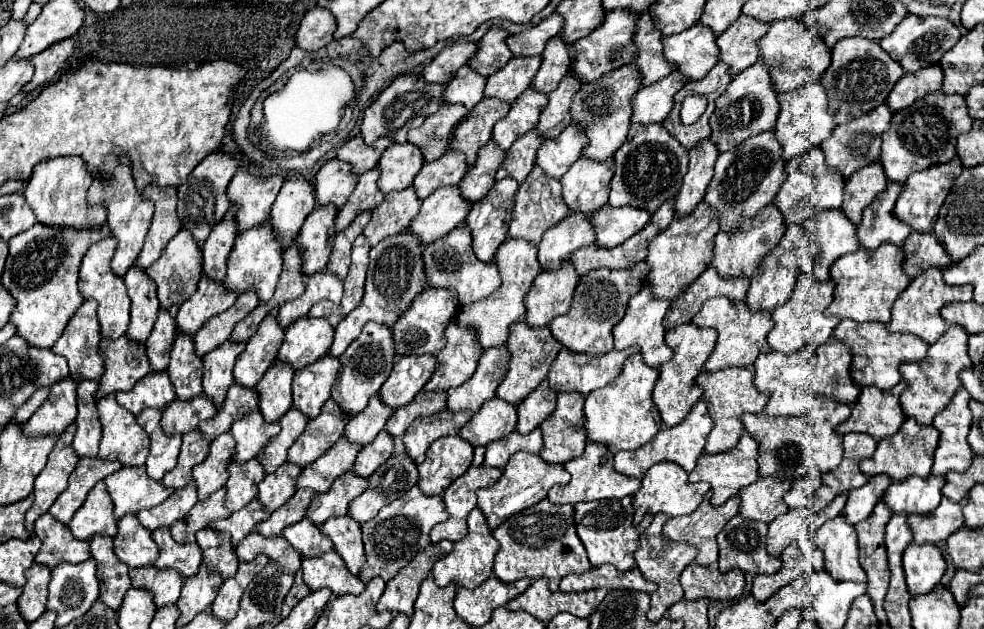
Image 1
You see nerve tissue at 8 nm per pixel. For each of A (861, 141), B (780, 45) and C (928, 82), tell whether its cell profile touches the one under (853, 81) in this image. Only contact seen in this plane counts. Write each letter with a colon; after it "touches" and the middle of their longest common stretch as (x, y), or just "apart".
A: touches (861, 115)
B: touches (829, 64)
C: touches (893, 87)

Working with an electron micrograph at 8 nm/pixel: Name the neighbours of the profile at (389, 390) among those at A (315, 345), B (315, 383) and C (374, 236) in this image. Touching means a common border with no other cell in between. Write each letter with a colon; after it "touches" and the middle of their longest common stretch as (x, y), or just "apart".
A: apart
B: apart
C: apart

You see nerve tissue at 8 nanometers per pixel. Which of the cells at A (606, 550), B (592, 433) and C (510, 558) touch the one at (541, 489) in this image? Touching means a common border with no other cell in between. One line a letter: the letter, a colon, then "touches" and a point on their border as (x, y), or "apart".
A: apart
B: apart
C: touches (520, 511)

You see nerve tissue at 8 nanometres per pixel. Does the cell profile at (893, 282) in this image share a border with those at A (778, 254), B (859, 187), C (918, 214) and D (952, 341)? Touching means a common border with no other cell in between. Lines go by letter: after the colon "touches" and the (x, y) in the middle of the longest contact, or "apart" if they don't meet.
A: apart
B: apart
C: apart
D: apart

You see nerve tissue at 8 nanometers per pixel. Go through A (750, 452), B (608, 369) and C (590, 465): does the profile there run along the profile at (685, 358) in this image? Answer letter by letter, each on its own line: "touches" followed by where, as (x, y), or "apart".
A: apart
B: apart
C: apart

